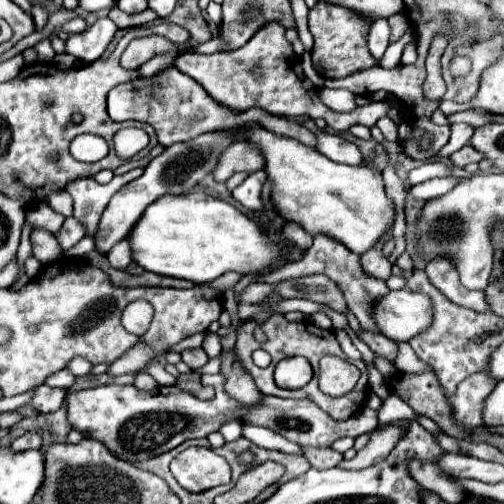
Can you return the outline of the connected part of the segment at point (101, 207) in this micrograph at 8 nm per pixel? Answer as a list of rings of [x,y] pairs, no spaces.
[[[131,169],[123,175],[115,175],[107,185],[99,185],[95,179],[79,179],[67,187],[67,193],[73,197],[73,217],[81,219],[87,227],[87,235],[95,235],[101,213],[105,211],[109,199],[127,183],[141,177],[143,169]]]

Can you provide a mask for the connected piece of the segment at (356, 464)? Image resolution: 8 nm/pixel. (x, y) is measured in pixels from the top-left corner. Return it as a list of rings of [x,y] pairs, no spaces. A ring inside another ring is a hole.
[[[387,425],[387,427],[379,427],[371,433],[371,439],[369,443],[357,451],[355,459],[351,461],[341,461],[339,467],[345,467],[345,469],[365,469],[373,463],[379,463],[383,461],[391,451],[393,447],[397,445],[397,441],[405,435],[405,429],[401,425]]]

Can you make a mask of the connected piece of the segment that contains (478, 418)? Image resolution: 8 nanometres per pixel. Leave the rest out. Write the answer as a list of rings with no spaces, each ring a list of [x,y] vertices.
[[[489,371],[473,373],[459,383],[457,393],[449,401],[453,405],[453,415],[457,423],[463,423],[465,431],[483,425],[483,403],[497,383],[499,381],[491,377]]]

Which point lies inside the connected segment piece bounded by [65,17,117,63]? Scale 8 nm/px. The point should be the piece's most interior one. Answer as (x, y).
(88, 46)

